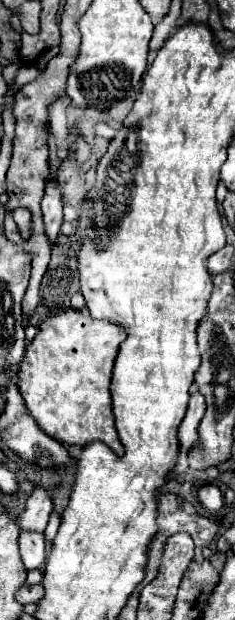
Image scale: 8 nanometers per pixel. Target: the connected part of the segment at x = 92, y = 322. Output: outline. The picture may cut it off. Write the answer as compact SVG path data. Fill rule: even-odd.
M68 309L54 313L42 319L36 337L28 343L24 359L18 371L18 389L22 399L38 423L42 431L46 431L52 439L64 445L88 445L92 441L106 443L112 451L122 455L122 445L116 435L114 415L112 415L112 399L110 399L110 379L112 379L112 365L118 353L118 345L126 339L126 333L120 325L114 325L106 319L94 319L84 311Z

